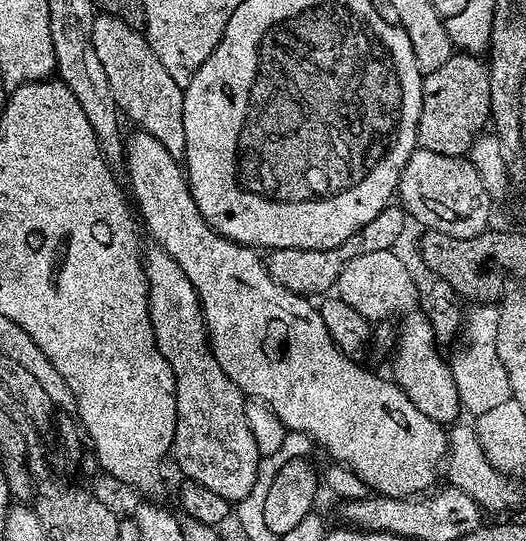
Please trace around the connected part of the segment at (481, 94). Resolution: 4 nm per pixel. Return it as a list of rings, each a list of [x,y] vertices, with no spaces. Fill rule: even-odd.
[[[455,53],[439,69],[422,78],[423,105],[419,109],[417,145],[420,150],[444,155],[468,156],[473,142],[486,130],[491,116],[489,65],[473,53]]]

